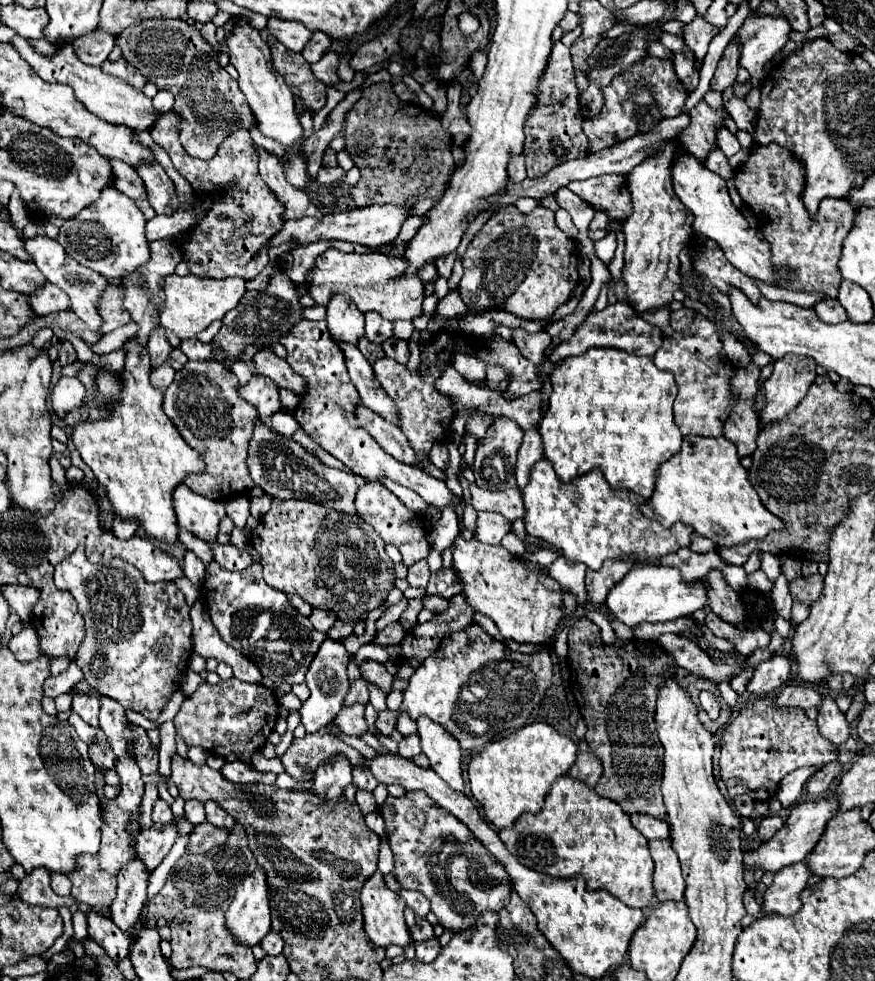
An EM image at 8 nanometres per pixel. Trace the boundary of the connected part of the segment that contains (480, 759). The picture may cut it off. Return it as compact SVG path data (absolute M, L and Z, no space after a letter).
M545 722L523 726L471 758L467 766L471 796L483 806L487 820L495 828L509 828L521 814L537 814L543 808L549 786L557 776L569 772L575 756L577 744L569 736L561 736L553 726Z

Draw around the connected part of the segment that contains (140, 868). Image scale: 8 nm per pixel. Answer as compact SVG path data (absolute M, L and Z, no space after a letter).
M139 858L127 862L121 868L117 898L111 904L113 922L121 930L129 930L137 922L145 896L147 896L149 876L151 876L151 870L147 870L143 860L139 860Z

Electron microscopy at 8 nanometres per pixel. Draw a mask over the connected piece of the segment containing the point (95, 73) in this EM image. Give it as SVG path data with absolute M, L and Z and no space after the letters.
M15 36L13 42L15 50L21 54L21 58L45 80L45 82L61 82L61 84L69 84L75 92L75 98L79 102L83 102L93 114L105 118L107 122L113 124L123 124L131 130L151 130L151 126L155 126L157 118L161 116L161 112L155 110L155 106L151 104L151 98L147 98L141 90L135 90L129 82L125 82L123 78L115 78L105 74L101 68L95 66L87 66L83 64L71 46L63 46L57 48L57 52L51 58L45 58L41 54L37 54L25 38Z

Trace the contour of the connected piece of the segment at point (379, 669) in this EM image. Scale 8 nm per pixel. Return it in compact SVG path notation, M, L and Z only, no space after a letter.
M363 660L359 664L359 670L361 670L361 676L369 682L369 684L375 684L383 694L389 694L391 692L391 686L393 686L393 676L385 670L383 664L375 662L375 660Z

